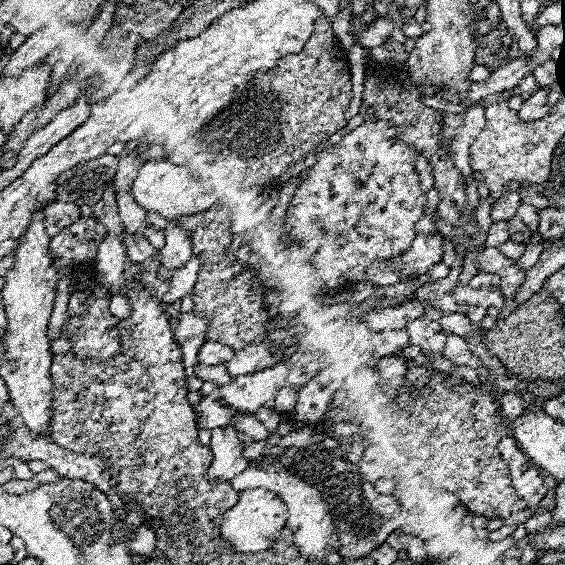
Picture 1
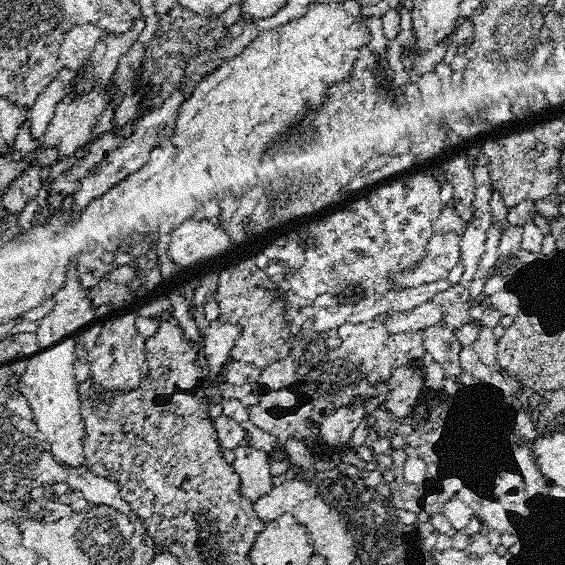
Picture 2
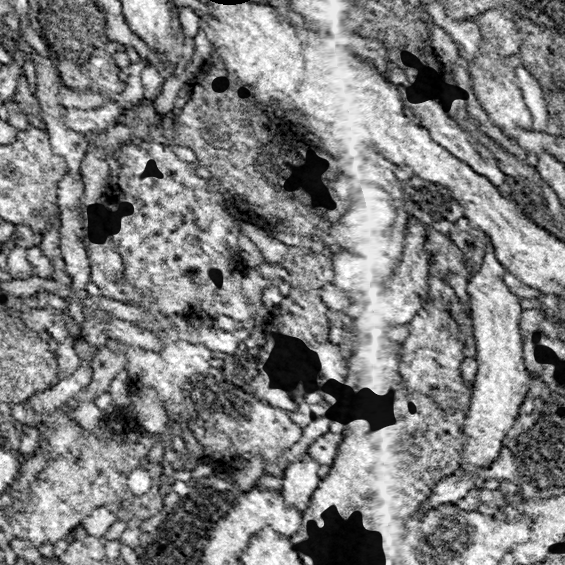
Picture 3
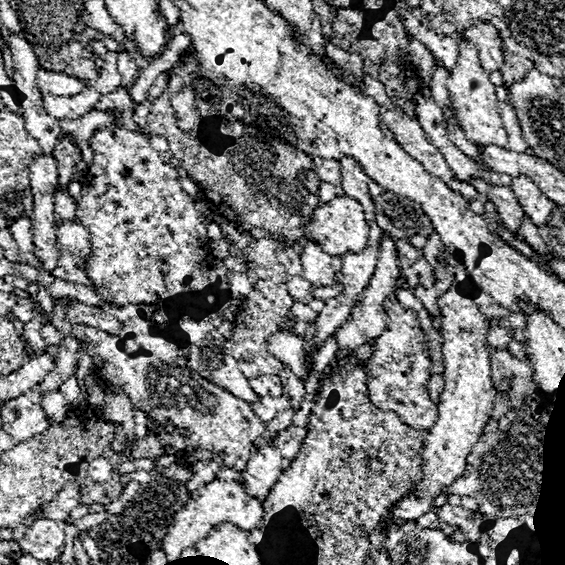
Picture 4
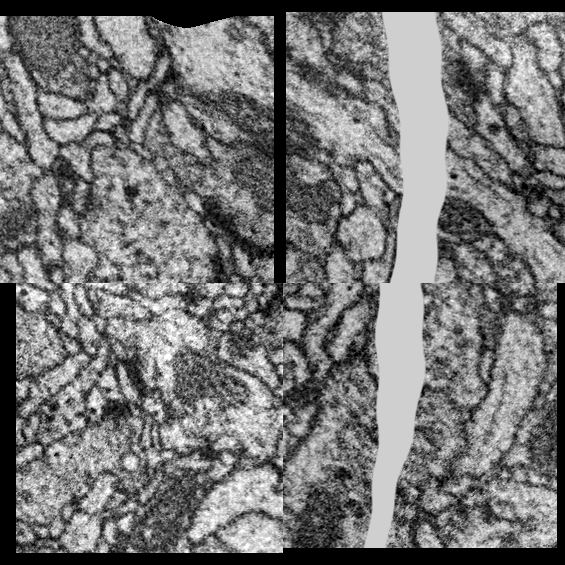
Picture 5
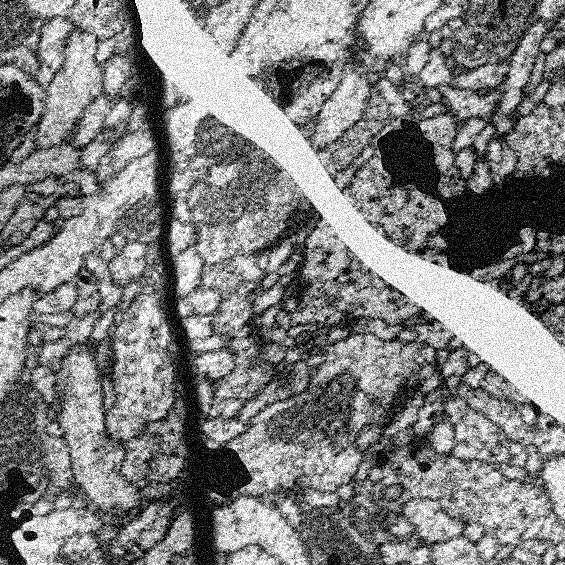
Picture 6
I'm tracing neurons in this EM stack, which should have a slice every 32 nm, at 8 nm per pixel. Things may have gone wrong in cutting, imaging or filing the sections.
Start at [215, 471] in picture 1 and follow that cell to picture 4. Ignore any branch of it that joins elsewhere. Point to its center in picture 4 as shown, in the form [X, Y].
[264, 468]

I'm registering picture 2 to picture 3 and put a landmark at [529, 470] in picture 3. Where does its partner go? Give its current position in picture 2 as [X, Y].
[21, 473]

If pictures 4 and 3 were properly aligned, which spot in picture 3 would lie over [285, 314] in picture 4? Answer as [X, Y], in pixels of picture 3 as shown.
[318, 320]

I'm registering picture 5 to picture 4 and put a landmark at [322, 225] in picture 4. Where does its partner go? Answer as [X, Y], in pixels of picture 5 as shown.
[345, 234]

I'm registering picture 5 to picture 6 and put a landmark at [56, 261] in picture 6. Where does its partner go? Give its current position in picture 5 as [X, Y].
[553, 262]

